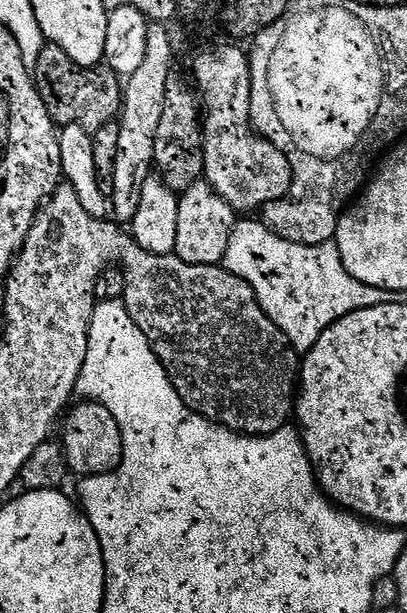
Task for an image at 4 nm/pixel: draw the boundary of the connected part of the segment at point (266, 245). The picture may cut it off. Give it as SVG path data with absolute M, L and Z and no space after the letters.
M261 220L234 221L223 265L253 289L265 315L282 330L298 352L309 351L335 320L356 310L378 306L391 298L390 291L363 284L343 268L336 241L304 246L302 242L281 238Z

